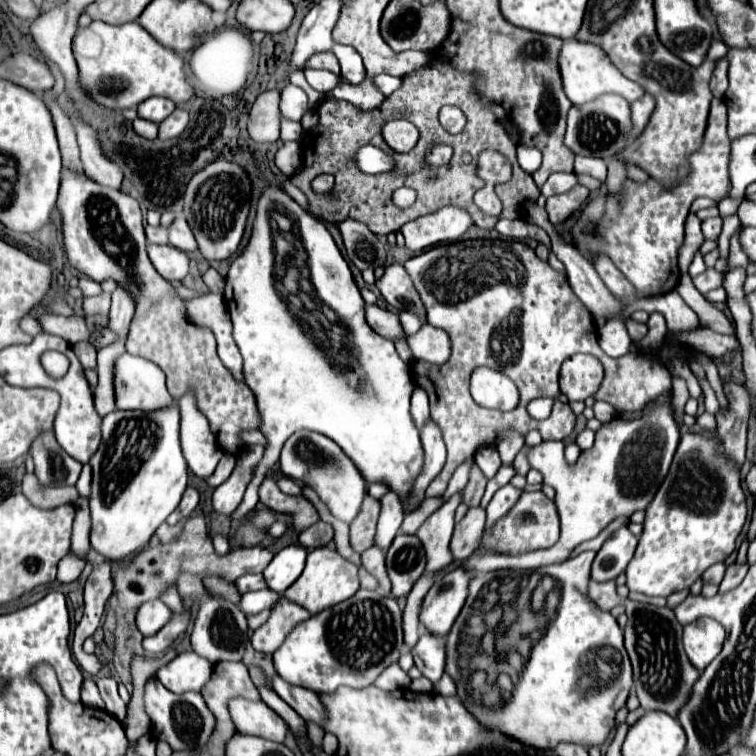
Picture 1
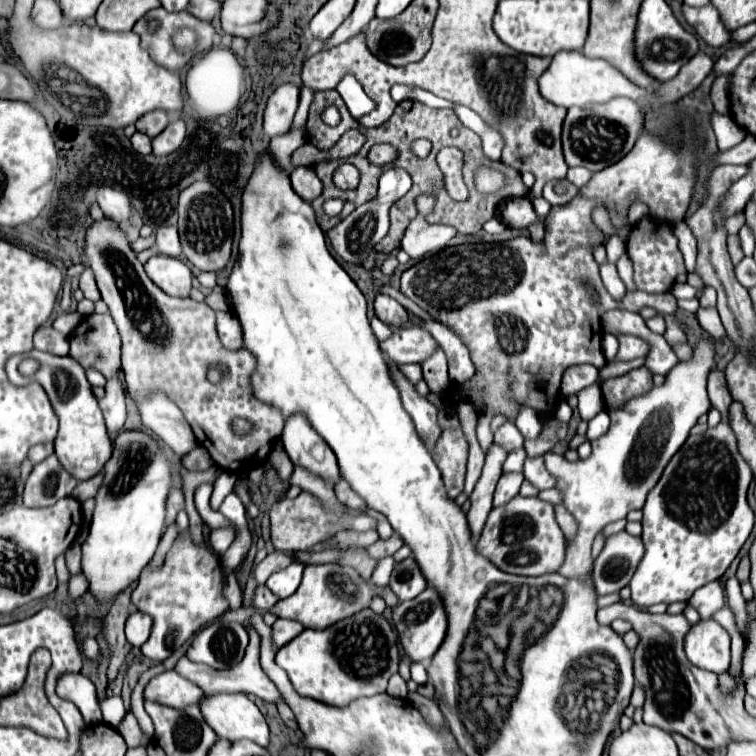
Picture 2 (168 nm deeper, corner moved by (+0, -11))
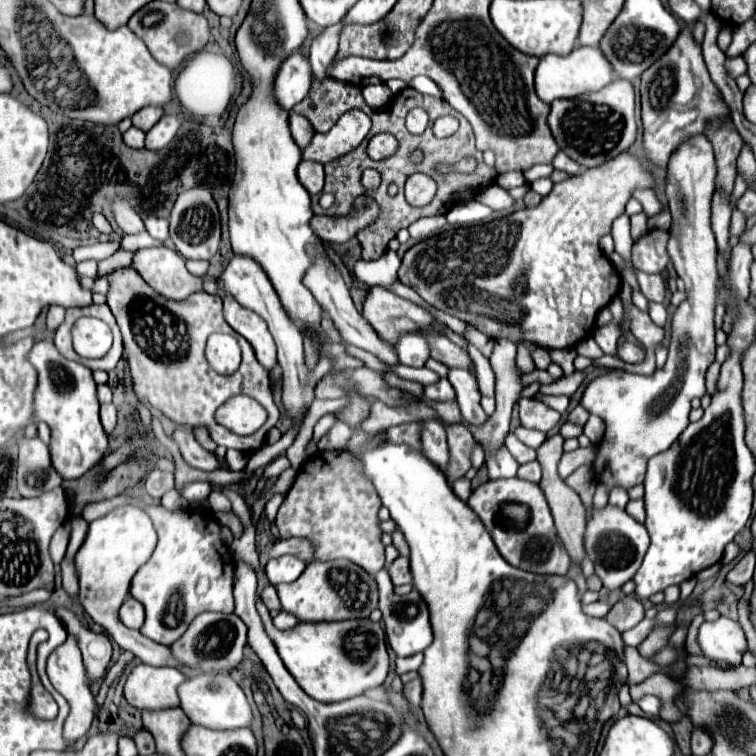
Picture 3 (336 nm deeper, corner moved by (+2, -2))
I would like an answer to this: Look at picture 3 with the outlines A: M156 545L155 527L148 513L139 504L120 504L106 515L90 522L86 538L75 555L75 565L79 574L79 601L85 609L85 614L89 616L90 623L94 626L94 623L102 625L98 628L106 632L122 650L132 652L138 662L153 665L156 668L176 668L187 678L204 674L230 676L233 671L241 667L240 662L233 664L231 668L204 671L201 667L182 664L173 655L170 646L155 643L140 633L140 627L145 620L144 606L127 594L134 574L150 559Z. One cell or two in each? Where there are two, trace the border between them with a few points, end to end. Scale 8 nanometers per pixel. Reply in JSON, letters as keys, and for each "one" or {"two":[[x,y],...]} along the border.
{"A":{"two":[[127,596],[119,606],[118,615],[128,627],[138,630]]}}

